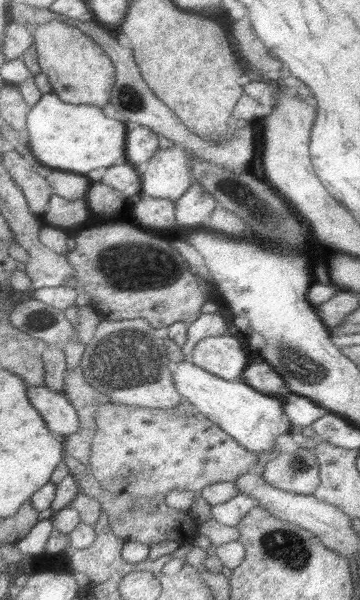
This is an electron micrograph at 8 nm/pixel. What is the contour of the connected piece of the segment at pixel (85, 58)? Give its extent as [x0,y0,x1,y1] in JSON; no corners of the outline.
[31,20,117,110]

